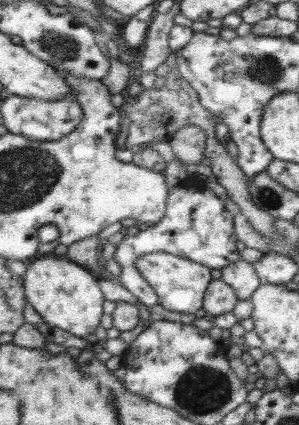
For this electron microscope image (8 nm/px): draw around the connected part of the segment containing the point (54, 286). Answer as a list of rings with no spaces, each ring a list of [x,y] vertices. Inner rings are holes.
[[[39,255],[28,264],[22,279],[24,298],[49,327],[59,328],[81,339],[95,333],[104,314],[106,300],[99,289],[99,279],[87,269],[74,261],[69,261],[65,256]]]

